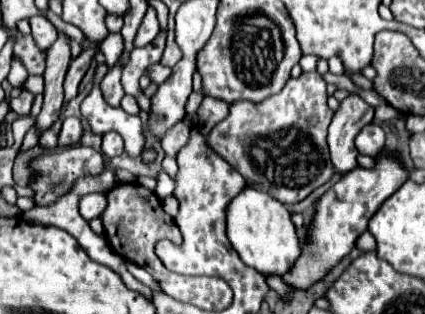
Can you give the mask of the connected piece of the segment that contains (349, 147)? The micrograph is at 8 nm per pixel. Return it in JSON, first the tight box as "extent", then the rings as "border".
{"extent":[327,95,373,175],"border":[[[349,95],[345,101],[341,101],[327,135],[335,175],[345,175],[357,167],[357,149],[353,141],[355,135],[371,121],[373,107],[367,105],[359,95]]]}

